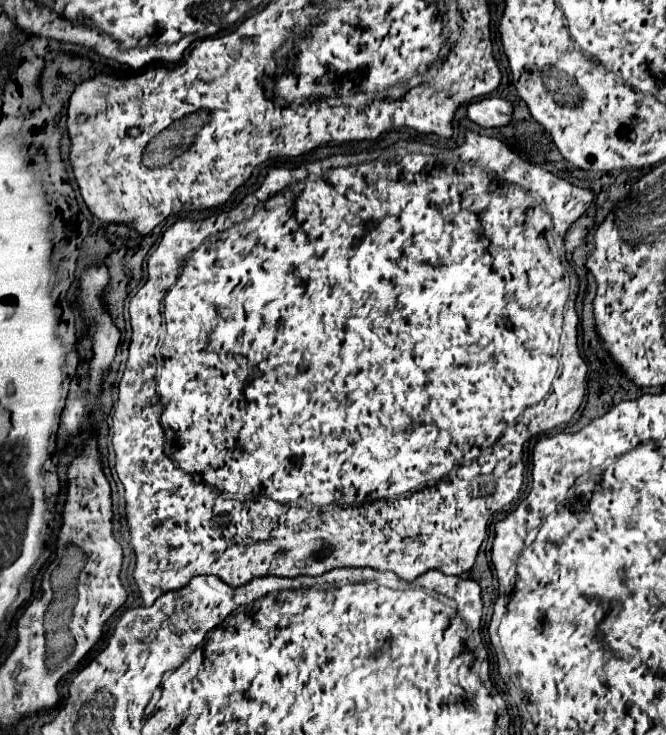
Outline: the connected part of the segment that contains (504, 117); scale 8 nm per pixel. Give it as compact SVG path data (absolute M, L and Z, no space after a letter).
M483 98L467 106L467 116L483 128L499 128L511 124L513 104L503 98Z

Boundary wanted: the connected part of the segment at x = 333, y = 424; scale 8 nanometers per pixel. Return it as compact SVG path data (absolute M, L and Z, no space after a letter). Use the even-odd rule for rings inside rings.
M473 131L465 132L465 144L461 148L457 148L457 152L451 154L451 160L445 160L445 162L441 162L441 156L437 158L437 156L427 156L427 154L405 154L405 156L397 156L395 160L373 160L376 156L377 154L374 151L349 156L339 154L325 158L325 160L306 162L297 168L273 167L269 170L267 178L264 178L257 196L244 198L235 210L221 212L221 214L211 216L200 223L190 219L178 220L163 234L155 252L149 255L147 259L149 278L147 278L145 286L138 290L137 294L133 296L131 304L129 304L131 330L133 332L131 332L131 340L129 340L129 358L127 358L125 374L123 374L121 386L119 386L119 400L117 400L115 414L113 414L113 432L115 432L113 434L113 450L115 450L115 462L117 462L115 472L117 472L117 476L125 488L127 530L129 530L131 544L133 544L135 558L137 558L135 570L133 570L133 580L139 586L139 592L141 592L145 606L151 606L161 594L165 594L169 590L179 590L179 588L187 586L189 580L193 576L199 576L199 574L215 574L223 582L227 582L229 586L243 586L243 584L251 582L253 578L261 578L267 574L283 576L283 578L295 578L295 576L303 576L303 574L319 576L323 572L329 572L335 568L345 568L345 566L369 566L369 568L375 568L381 572L391 570L403 580L415 580L417 576L425 574L427 570L441 570L445 574L455 574L455 576L465 574L471 570L483 540L489 536L493 512L499 512L501 508L505 508L503 506L510 506L519 495L526 472L526 465L522 457L525 442L531 436L543 434L543 432L547 432L559 424L571 422L573 414L577 412L577 408L583 400L583 394L585 394L587 362L583 360L579 346L577 346L577 322L579 320L577 320L575 308L576 294L570 290L569 274L567 274L566 267L561 263L560 257L564 255L564 238L567 230L589 208L589 204L593 202L593 194L585 188L577 188L577 186L569 184L567 180L543 170L541 166L519 158L505 142ZM453 156L469 156L469 160L475 160L475 164L457 160Z

